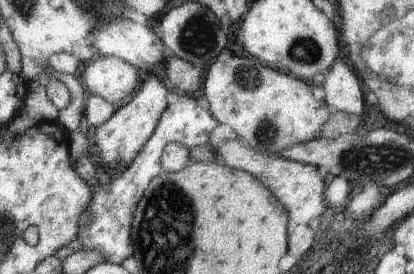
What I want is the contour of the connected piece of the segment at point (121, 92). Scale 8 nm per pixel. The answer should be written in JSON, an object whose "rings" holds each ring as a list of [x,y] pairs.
{"rings":[[[99,56],[82,72],[82,82],[90,94],[102,96],[112,104],[130,96],[140,86],[140,72],[132,64],[116,56]]]}

